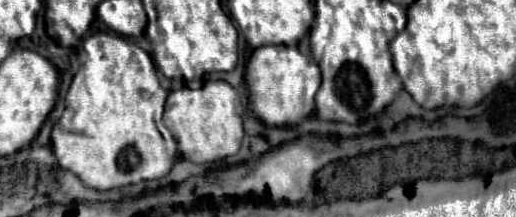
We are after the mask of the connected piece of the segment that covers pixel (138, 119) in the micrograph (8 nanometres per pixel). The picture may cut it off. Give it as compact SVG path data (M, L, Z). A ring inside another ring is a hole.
M97 32L84 43L87 60L71 82L65 112L51 134L55 158L95 190L163 178L173 168L178 152L175 139L163 125L168 92L157 80L153 60L138 45L115 33ZM141 90L147 90L147 98Z

